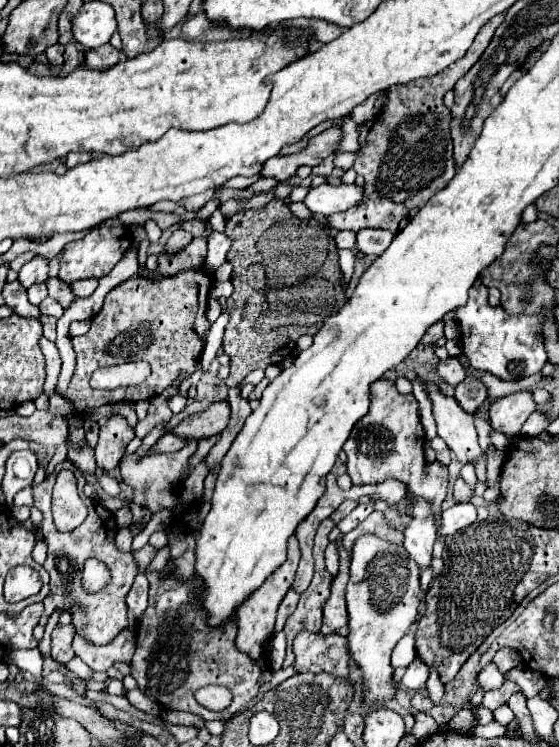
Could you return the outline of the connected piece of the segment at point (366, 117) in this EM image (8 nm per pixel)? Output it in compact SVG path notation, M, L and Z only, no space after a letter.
M375 93L371 95L364 101L364 103L360 103L360 105L356 105L350 113L348 113L348 117L354 121L354 123L366 123L366 121L370 121L370 119L374 119L376 117L376 113L374 113L374 101L381 95L380 93Z

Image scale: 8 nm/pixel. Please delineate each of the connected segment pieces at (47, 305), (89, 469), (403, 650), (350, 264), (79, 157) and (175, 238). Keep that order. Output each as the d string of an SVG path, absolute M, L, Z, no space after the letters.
M46 297L42 303L40 303L40 311L42 311L42 314L53 316L55 318L60 318L63 313L64 309L58 301L54 301L52 297Z
M88 445L84 447L70 447L68 457L74 461L74 465L78 469L82 469L84 473L94 473L96 471L96 461L94 461L94 449L90 449Z
M408 633L402 637L402 641L394 647L392 653L392 667L408 667L414 661L416 649L414 649L414 635Z
M342 249L340 251L340 267L342 267L342 281L344 281L344 289L348 289L352 273L354 273L354 253Z
M72 153L72 155L66 155L64 165L66 165L68 169L72 169L72 167L76 167L76 165L80 165L80 163L92 161L94 157L96 157L96 155L92 155L92 153Z
M178 229L178 231L170 237L170 241L168 241L168 245L166 245L166 251L176 253L176 251L180 251L182 247L186 247L190 241L192 241L192 235L186 233L186 231L182 231L182 229Z

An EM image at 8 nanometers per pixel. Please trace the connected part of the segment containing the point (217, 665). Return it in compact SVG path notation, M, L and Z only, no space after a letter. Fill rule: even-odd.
M150 573L150 597L148 597L148 609L144 611L144 617L136 629L138 647L132 659L132 677L136 679L138 687L142 691L148 689L148 681L154 673L154 699L172 711L188 711L204 721L220 719L228 721L234 717L240 709L244 709L260 691L258 677L260 667L256 663L240 653L234 645L236 639L236 619L230 619L218 629L210 629L204 621L206 613L198 605L198 599L194 597L196 589L200 587L198 579L192 579L188 583L172 581L172 573L168 573L164 579L160 579L160 573ZM204 685L224 685L234 693L232 705L224 713L212 713L196 703L194 691Z

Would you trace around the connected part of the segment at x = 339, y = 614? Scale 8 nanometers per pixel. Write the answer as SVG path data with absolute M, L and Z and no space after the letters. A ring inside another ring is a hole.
M338 543L338 555L340 555L340 571L338 571L336 579L332 581L332 593L328 597L328 603L324 605L324 623L320 629L322 635L332 635L348 623L344 593L346 593L346 583L348 583L350 553L342 547L342 543Z

